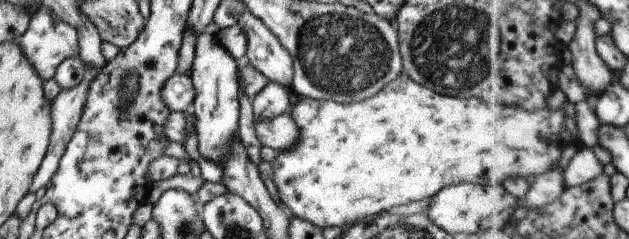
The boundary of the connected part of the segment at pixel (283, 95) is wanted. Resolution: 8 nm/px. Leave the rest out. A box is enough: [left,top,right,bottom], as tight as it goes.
[252,82,294,120]

